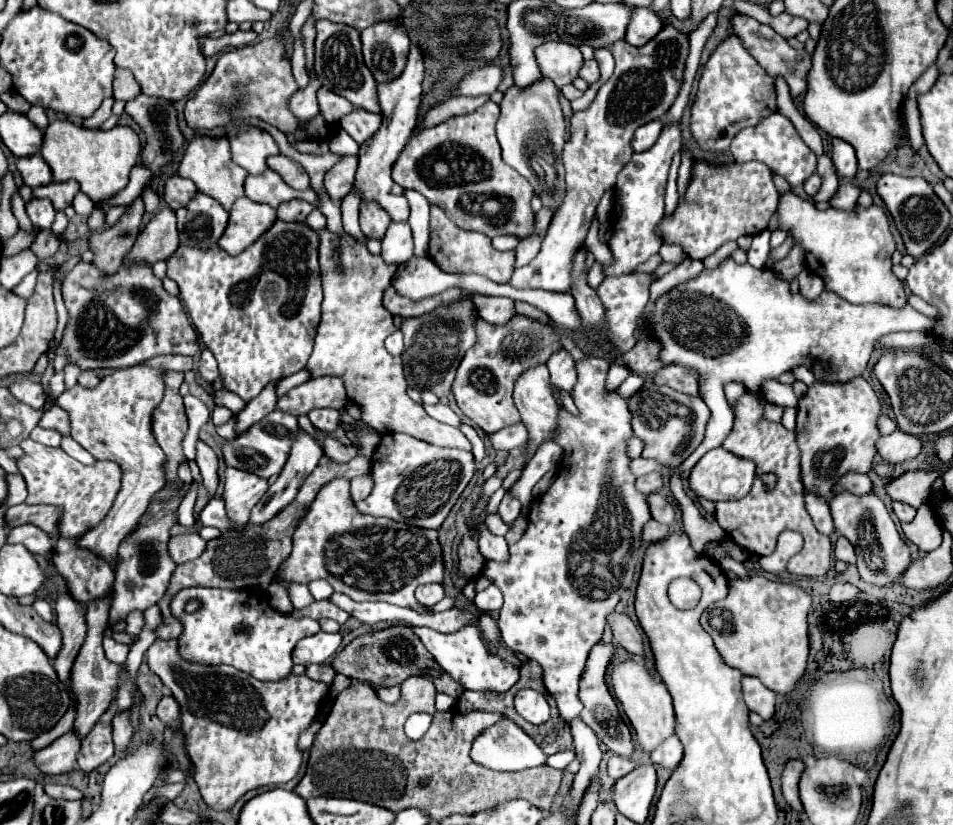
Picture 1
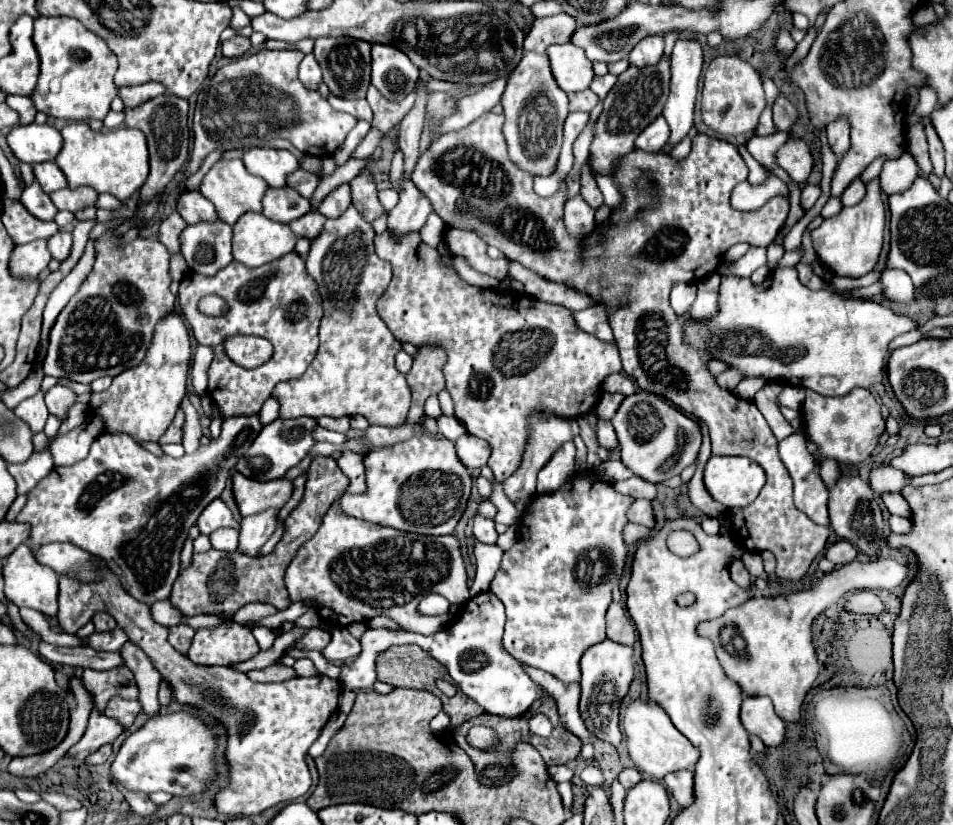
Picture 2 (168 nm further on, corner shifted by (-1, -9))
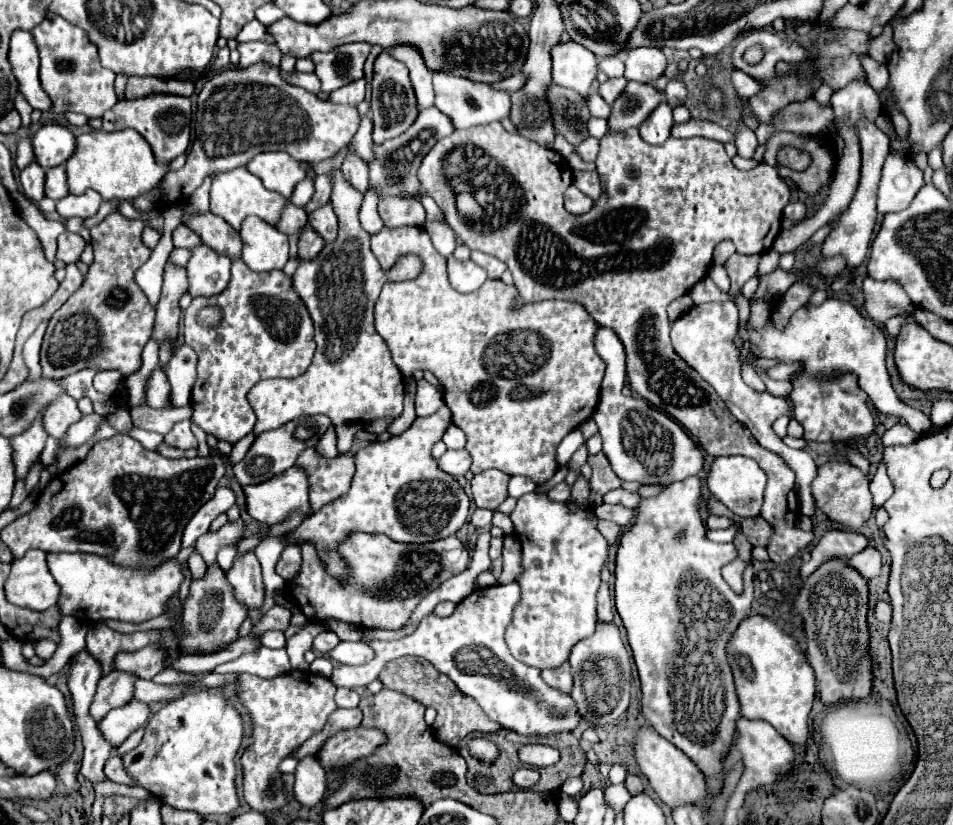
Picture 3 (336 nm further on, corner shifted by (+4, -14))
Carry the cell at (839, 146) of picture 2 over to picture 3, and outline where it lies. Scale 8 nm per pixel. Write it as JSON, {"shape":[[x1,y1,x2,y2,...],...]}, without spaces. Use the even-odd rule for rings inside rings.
{"shape":[[866,78,852,80,852,84,834,92,832,106,834,106,834,114,850,124,856,124,856,120,864,116,876,120,882,112,878,94,874,92,874,88]]}

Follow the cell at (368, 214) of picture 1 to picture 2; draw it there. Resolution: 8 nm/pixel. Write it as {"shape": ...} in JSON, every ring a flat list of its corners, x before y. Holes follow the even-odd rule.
{"shape":[[363,171,359,177,349,181,351,185,351,197,353,197,353,205,357,207,357,211,361,211,361,217,369,223,373,223,375,219,379,219,381,215,387,215,387,211,381,207,379,199,377,199,377,189,375,189,375,181,371,177,369,171]]}

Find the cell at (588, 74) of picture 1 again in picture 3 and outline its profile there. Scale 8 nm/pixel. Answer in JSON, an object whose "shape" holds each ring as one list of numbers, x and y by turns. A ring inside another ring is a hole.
{"shape":[[612,78,612,80,604,82,604,84,600,84,600,90,598,92,600,92,600,96,608,104,612,104,612,100,616,100,616,96,620,96,620,92,624,92,626,84,628,84,626,78]]}

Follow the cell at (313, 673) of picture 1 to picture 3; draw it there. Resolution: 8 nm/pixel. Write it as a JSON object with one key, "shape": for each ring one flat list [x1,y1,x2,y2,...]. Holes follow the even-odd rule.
{"shape":[[314,622,312,626,306,626,304,630,300,630,298,634,294,634,288,644,286,644,286,650,288,650,288,656,290,656,290,664,294,670,308,670,308,662,304,660,304,654,308,650,312,650,312,640,318,632,324,632,326,626,322,622]]}

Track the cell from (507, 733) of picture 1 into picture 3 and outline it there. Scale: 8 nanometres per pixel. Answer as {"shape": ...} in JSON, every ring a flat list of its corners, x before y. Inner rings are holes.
{"shape":[[568,778,564,784,562,784,562,792,568,794,568,796,578,796,582,792,582,778]]}

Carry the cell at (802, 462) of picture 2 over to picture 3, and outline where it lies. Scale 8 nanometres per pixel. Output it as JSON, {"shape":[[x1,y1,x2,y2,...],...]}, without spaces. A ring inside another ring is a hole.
{"shape":[[712,302,712,304,698,304,692,306,684,316,674,320,672,324,672,348,680,358,692,366,714,390,718,396,726,402,728,410,754,434,754,438,768,450,776,452,786,460,786,464,796,472,796,494,798,494,798,504,800,504,800,514,812,516,814,512,814,498,810,494,810,482,816,476,816,462,808,452,788,448,774,432,772,432,772,422,778,416,789,415,790,407,788,402,780,396,772,396,768,392,756,392,750,386,746,386,740,378,740,368,742,368,742,352,736,346,736,336,738,336,738,308,732,302]]}

